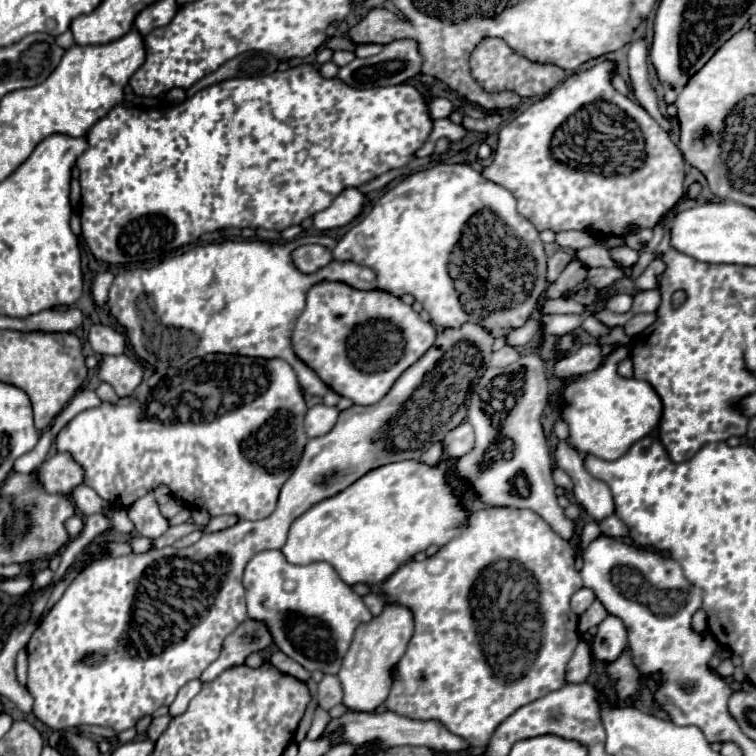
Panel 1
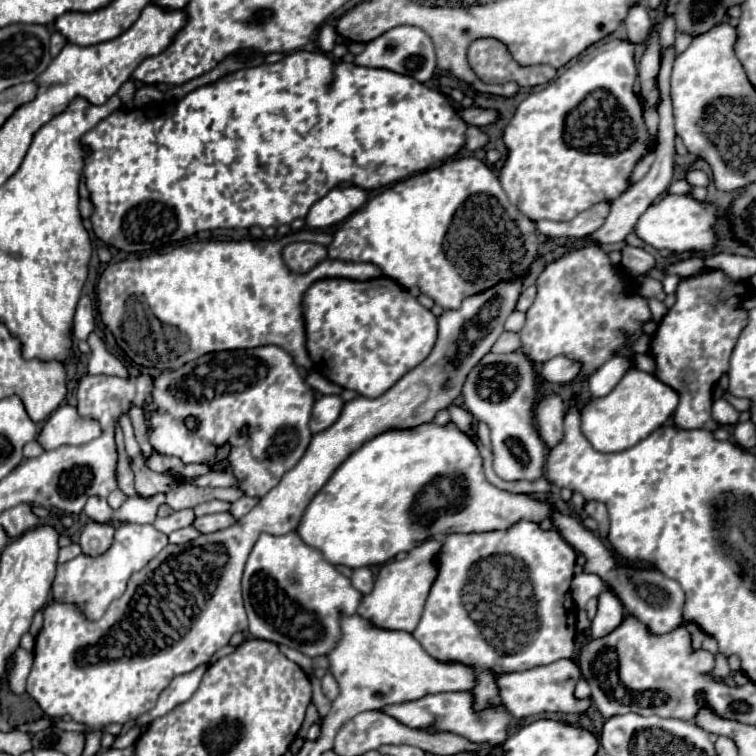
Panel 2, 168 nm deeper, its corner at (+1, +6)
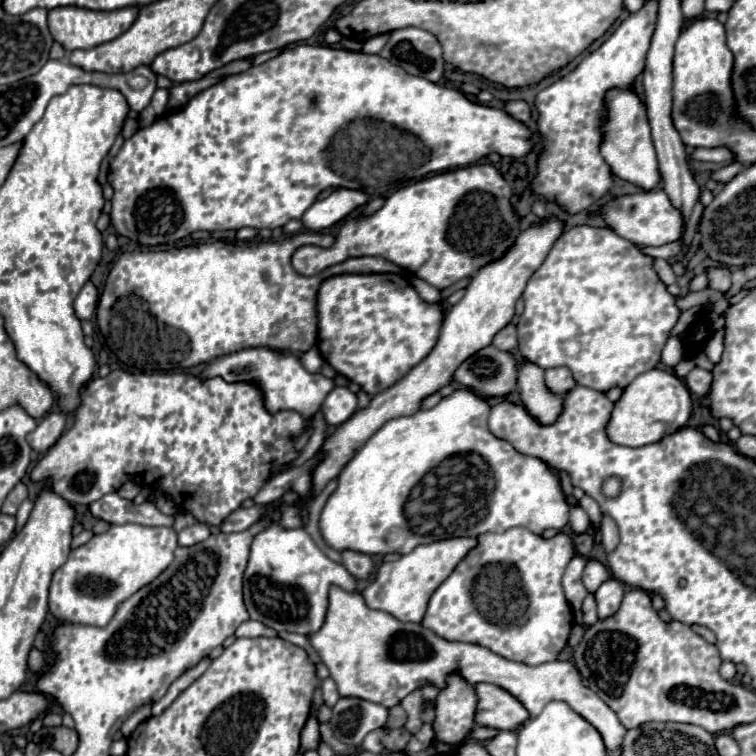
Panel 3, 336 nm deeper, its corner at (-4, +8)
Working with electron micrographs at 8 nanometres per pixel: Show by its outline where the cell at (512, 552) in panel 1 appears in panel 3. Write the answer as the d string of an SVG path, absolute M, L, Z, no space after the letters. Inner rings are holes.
M511 528L503 534L487 532L477 538L477 546L469 550L451 576L435 590L421 624L437 636L443 636L443 640L479 644L507 660L529 666L557 660L573 628L573 612L561 588L561 578L573 556L575 546L565 532L557 532L553 538L543 538L527 528Z

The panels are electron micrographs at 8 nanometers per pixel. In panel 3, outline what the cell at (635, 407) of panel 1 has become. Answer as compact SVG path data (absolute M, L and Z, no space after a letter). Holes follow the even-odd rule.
M649 370L639 374L615 402L611 418L607 422L607 436L611 442L621 446L645 446L657 442L675 430L683 428L691 414L691 394L683 380L679 380L671 372Z

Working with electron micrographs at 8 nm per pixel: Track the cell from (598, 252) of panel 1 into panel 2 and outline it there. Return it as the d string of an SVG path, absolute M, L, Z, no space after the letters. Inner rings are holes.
M626 246L626 248L622 248L622 262L620 264L624 266L624 270L630 276L646 276L654 268L654 256L642 248Z

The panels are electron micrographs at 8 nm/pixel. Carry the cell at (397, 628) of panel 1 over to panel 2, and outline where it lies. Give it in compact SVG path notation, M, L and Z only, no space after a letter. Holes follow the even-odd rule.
M426 540L420 546L416 546L414 550L410 550L404 560L392 560L392 562L382 564L372 592L362 596L358 614L372 620L380 628L412 632L418 626L418 620L424 610L424 602L438 576L440 548L442 548L442 542Z

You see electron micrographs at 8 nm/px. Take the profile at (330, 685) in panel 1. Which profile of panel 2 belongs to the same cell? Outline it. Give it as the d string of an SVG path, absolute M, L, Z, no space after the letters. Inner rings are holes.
M326 674L326 676L322 678L322 692L324 692L324 696L326 696L328 700L334 700L334 698L338 696L338 684L334 682L334 678L332 678L330 674Z

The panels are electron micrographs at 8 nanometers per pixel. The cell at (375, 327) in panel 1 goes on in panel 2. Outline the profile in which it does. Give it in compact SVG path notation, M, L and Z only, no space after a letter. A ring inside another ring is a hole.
M386 276L364 282L348 278L326 278L314 282L304 296L304 322L308 338L306 346L314 368L334 384L356 390L366 398L382 396L398 378L402 378L402 374L418 366L436 342L436 316L406 288Z

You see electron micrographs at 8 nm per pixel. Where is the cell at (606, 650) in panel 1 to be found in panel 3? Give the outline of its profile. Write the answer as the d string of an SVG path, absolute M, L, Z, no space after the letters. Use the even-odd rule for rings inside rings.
M609 578L599 586L595 592L597 600L597 610L599 610L599 620L605 620L607 616L613 616L619 610L619 604L625 596L625 584L621 580Z

